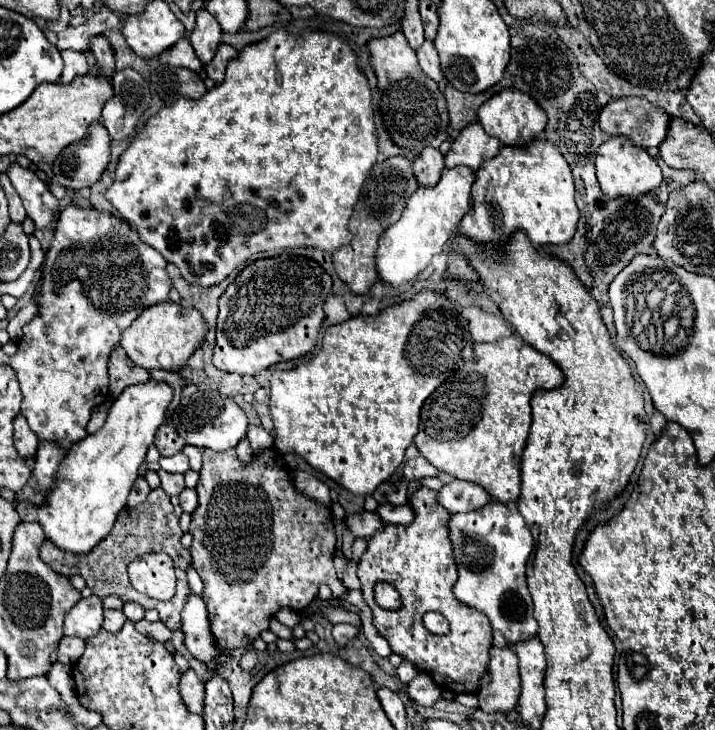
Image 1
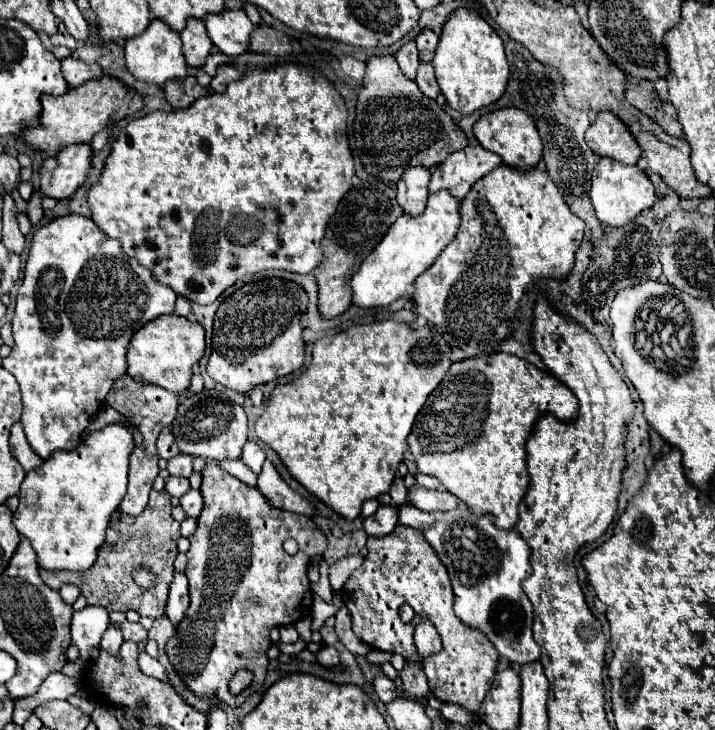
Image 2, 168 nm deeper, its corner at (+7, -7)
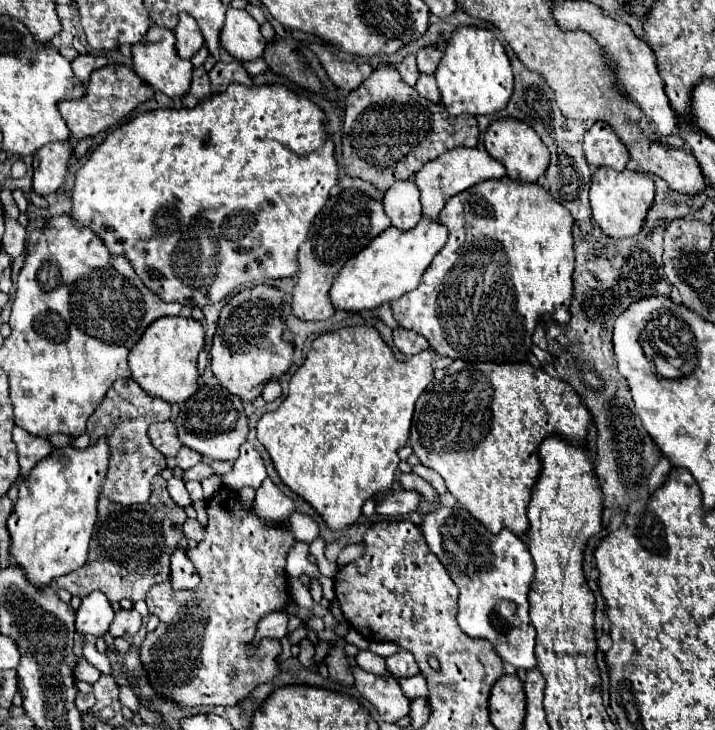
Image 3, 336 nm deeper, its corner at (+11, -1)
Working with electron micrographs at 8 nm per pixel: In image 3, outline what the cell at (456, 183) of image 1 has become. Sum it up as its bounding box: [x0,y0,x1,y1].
[330,217,446,311]

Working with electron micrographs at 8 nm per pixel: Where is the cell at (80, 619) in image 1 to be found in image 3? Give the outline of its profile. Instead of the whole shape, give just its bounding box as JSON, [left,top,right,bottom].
[76,591,114,637]

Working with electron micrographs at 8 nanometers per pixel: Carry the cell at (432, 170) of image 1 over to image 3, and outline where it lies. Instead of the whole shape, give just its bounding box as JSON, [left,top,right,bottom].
[384,181,422,229]

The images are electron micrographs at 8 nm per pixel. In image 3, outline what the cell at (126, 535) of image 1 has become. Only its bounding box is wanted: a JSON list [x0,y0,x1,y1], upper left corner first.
[54,477,186,603]

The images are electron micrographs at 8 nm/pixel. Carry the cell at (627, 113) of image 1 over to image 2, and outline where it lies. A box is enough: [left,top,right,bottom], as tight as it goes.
[586,111,640,165]

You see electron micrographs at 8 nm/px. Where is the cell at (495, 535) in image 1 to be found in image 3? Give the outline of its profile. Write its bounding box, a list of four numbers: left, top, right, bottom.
[420,505,536,669]

